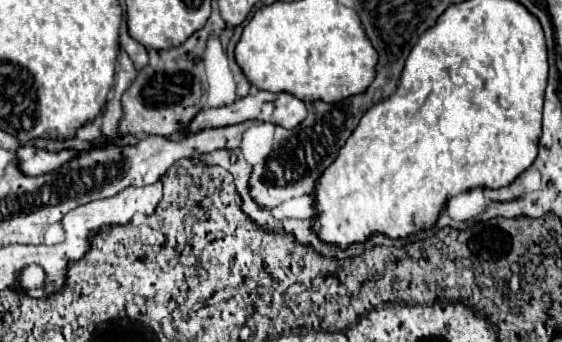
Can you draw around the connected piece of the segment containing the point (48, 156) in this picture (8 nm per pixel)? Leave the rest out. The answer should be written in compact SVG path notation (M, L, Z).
M20 146L16 150L16 160L18 160L18 170L26 176L40 176L44 172L52 172L60 168L60 164L68 162L74 156L74 152L64 150L64 152L46 152L34 146Z

